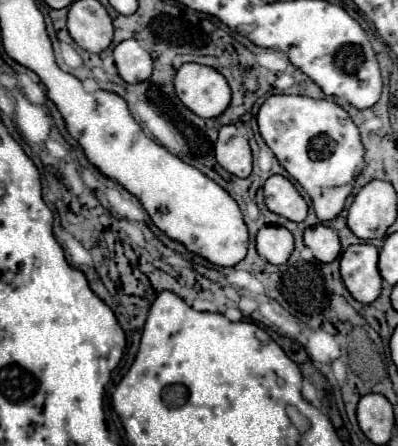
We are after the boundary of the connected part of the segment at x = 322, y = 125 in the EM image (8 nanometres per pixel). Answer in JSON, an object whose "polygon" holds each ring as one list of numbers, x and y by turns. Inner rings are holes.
{"polygon":[[273,94,261,104,257,112,257,126,279,164,309,194,317,218,321,222,333,220,343,210,345,198,349,196,363,162,359,130,349,114,329,100]]}

